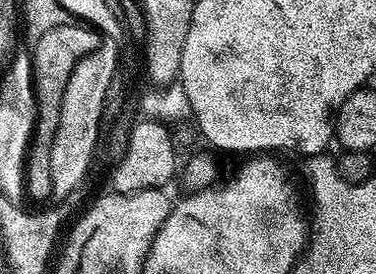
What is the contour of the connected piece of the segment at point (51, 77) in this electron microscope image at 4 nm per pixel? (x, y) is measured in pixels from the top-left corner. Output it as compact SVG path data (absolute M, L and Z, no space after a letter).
M80 22L76 28L55 29L50 35L41 37L33 44L31 52L32 70L36 98L35 129L31 135L26 155L26 195L32 200L52 199L52 179L49 162L53 151L54 138L57 136L58 123L61 120L62 99L74 67L86 55L92 54L101 45L100 33L94 27Z

